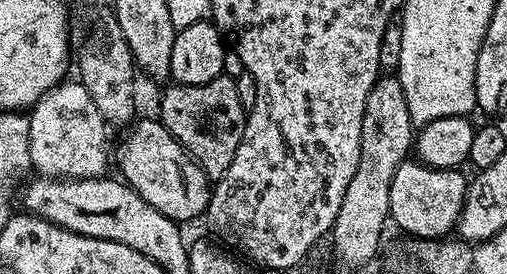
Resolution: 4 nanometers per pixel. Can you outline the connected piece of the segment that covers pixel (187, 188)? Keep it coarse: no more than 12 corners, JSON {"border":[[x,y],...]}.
{"border":[[162,120],[122,136],[118,175],[176,222],[212,185]]}

